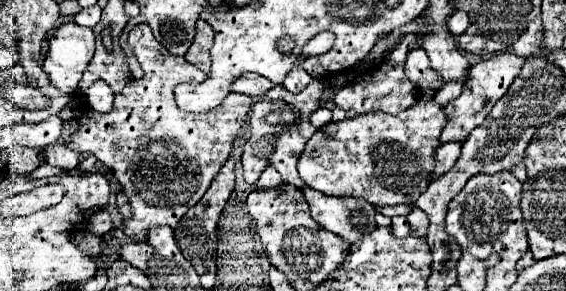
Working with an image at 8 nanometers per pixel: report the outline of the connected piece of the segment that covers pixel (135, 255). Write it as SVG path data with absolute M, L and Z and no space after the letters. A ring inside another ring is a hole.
M130 242L130 244L124 244L122 248L120 248L120 252L122 252L122 260L126 260L126 262L130 262L132 266L136 266L136 268L140 268L142 272L146 272L148 270L148 266L146 266L146 262L152 258L152 246L148 246L146 242Z

